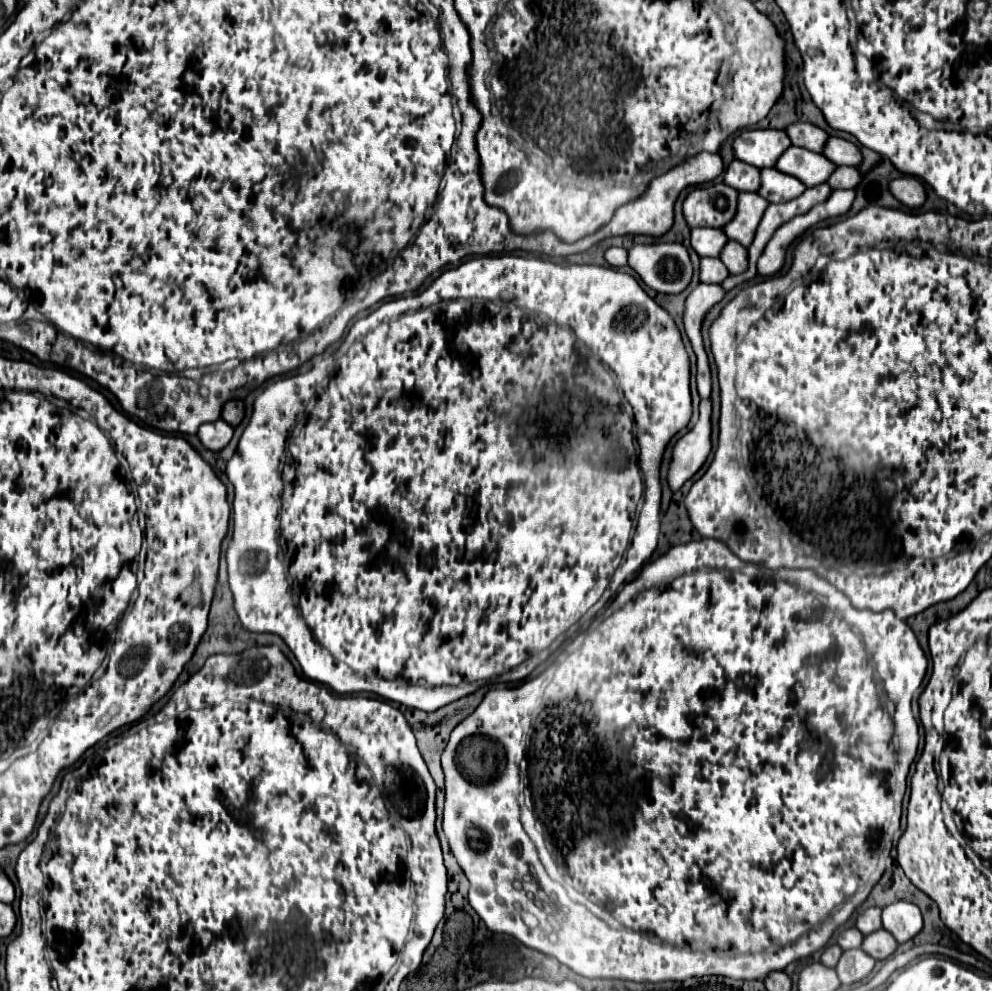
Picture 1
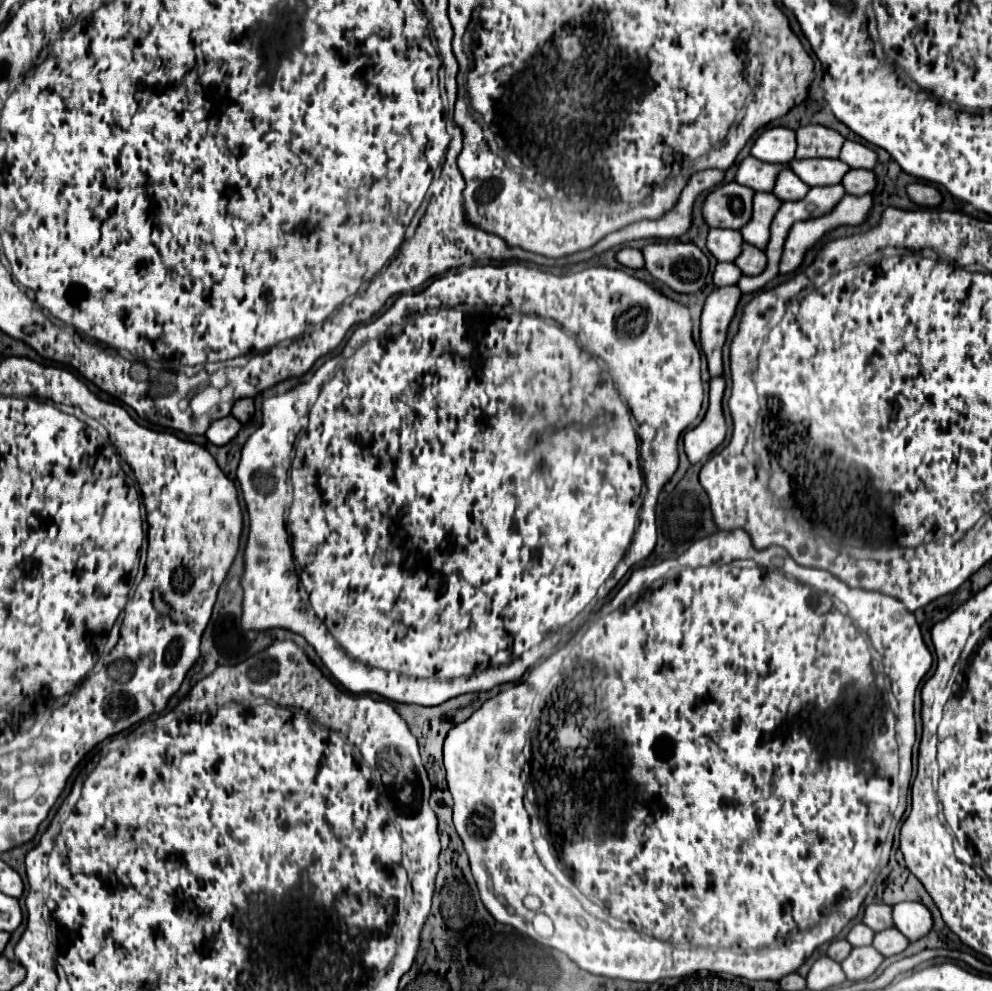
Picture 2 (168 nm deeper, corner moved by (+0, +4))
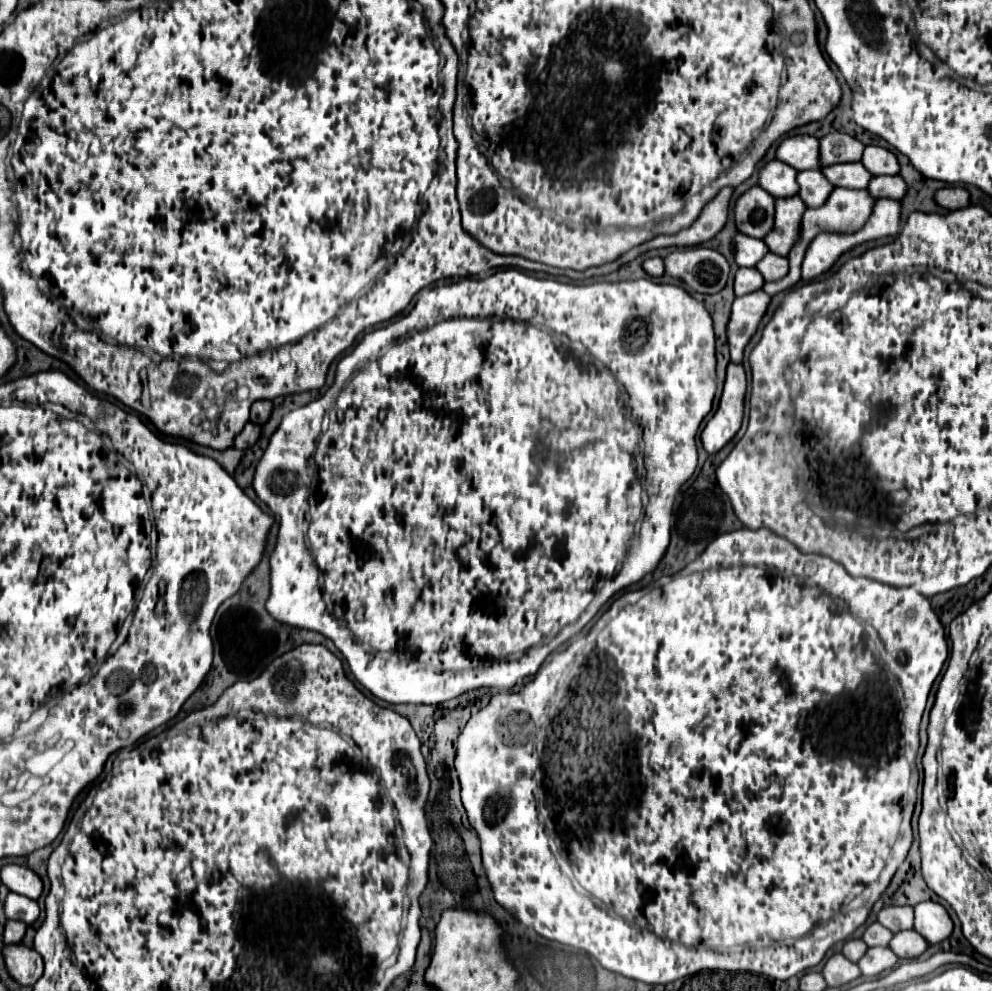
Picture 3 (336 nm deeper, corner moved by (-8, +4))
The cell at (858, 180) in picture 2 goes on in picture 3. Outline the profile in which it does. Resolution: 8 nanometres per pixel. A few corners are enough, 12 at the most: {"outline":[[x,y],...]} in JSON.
{"outline":[[900,175],[874,177],[872,197],[904,199],[906,183]]}

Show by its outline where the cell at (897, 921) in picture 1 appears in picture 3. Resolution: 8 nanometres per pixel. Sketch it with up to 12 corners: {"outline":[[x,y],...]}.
{"outline":[[918,903],[914,929],[930,945],[952,935],[948,911]]}

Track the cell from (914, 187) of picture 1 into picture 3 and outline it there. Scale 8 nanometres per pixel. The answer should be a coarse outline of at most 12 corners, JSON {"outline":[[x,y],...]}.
{"outline":[[944,187],[936,193],[936,203],[946,209],[970,205],[964,187]]}

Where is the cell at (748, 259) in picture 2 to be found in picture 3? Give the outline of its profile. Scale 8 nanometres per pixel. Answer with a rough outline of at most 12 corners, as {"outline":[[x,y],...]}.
{"outline":[[768,253],[756,265],[766,281],[788,273],[788,259]]}

